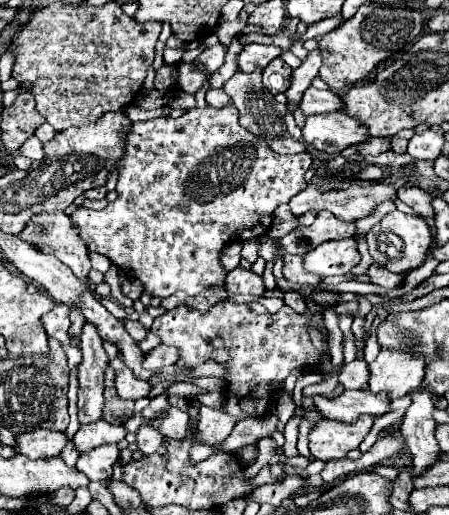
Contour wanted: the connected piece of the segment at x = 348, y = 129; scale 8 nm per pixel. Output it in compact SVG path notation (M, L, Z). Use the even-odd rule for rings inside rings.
M332 111L322 115L308 115L302 127L302 137L314 149L342 153L342 149L364 141L368 135L366 127L362 127L356 119L346 113Z

